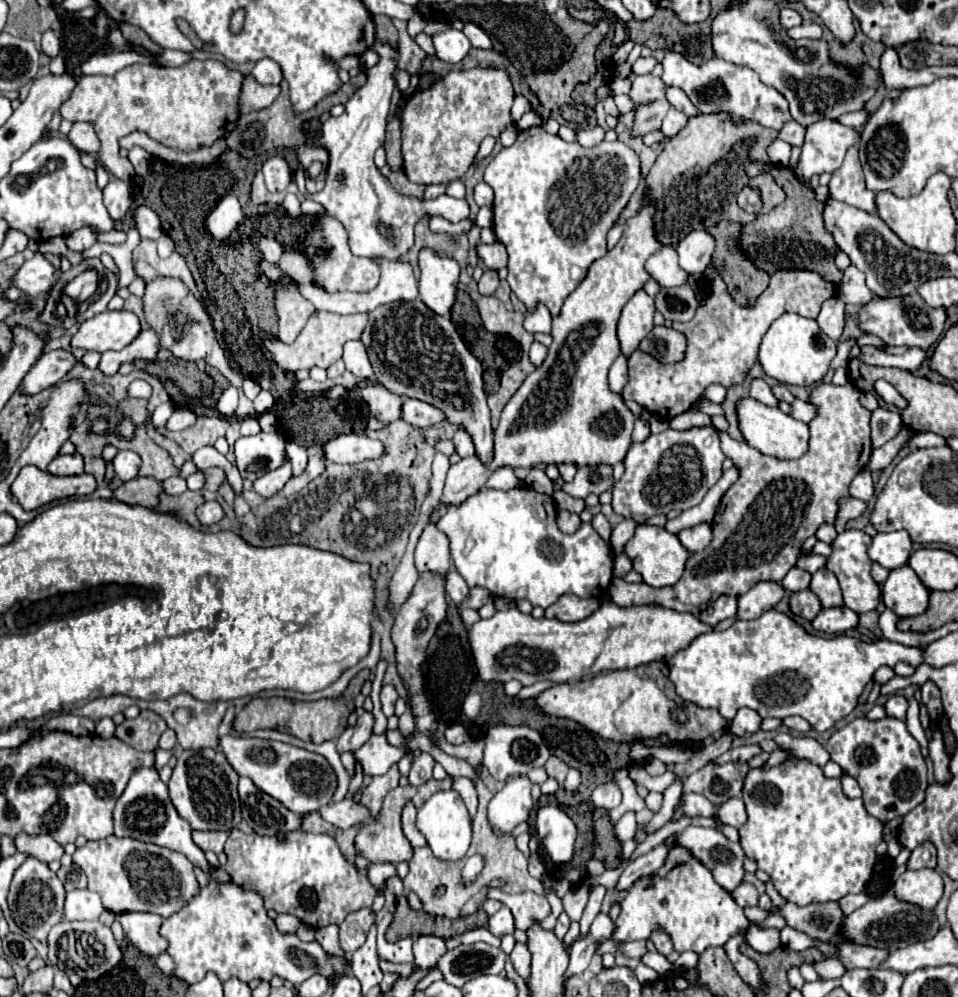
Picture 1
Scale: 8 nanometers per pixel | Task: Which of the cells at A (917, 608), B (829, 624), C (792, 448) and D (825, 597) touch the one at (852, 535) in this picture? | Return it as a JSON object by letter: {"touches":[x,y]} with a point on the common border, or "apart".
{"A":{"touches":[881,592]},"B":{"touches":[851,609]},"C":"apart","D":{"touches":[838,583]}}

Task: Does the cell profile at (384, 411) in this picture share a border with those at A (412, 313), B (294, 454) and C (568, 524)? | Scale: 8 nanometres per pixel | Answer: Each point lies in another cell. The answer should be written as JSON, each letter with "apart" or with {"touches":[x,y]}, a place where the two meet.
{"A":{"touches":[387,388]},"B":"apart","C":"apart"}

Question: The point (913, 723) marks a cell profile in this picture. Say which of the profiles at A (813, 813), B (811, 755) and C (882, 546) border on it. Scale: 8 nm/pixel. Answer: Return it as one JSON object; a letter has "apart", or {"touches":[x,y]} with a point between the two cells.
{"A":"apart","B":"apart","C":"apart"}

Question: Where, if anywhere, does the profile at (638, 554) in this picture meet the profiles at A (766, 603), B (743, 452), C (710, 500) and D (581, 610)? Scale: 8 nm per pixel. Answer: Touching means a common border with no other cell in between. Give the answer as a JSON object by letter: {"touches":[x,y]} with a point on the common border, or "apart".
{"A":"apart","B":{"touches":[674,583]},"C":{"touches":[668,531]},"D":"apart"}

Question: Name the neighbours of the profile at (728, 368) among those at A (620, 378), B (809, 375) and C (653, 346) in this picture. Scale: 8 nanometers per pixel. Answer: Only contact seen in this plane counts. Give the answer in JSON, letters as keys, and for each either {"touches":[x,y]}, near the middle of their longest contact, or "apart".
{"A":{"touches":[627,376]},"B":{"touches":[775,320]},"C":{"touches":[673,362]}}

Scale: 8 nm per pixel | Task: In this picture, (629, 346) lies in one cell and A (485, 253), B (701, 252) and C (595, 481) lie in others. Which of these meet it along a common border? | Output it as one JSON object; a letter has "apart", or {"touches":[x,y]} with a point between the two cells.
{"A":"apart","B":"apart","C":"apart"}

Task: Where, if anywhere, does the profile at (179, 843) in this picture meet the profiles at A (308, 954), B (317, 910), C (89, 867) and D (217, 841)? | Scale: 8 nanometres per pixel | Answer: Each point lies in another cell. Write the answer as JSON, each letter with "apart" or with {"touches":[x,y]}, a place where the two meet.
{"A":{"touches":[220,882]},"B":{"touches":[228,874]},"C":{"touches":[157,845]},"D":{"touches":[196,844]}}

